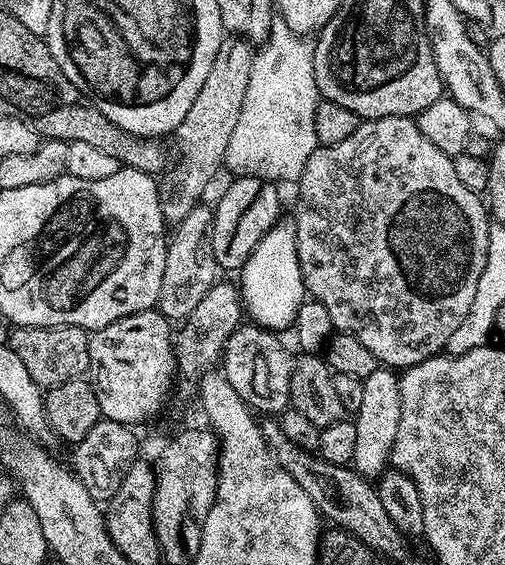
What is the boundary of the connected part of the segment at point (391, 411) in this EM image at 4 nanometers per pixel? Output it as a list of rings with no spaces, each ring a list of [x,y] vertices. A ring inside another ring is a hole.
[[[383,365],[377,366],[370,377],[366,377],[362,385],[362,405],[354,413],[354,422],[358,434],[354,436],[354,457],[351,466],[361,477],[369,481],[380,478],[382,472],[389,470],[394,437],[398,437],[398,421],[402,421],[402,393],[400,392],[400,375],[395,370]]]

